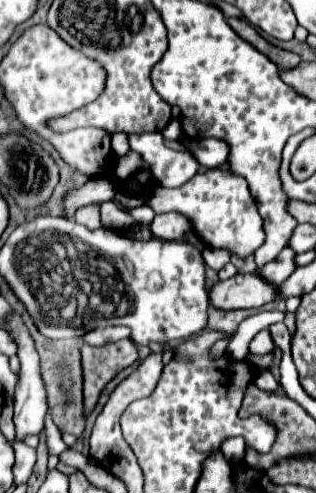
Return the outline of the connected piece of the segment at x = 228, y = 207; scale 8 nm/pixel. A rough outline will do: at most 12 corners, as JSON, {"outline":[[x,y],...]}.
{"outline":[[210,168],[146,204],[198,238],[246,258],[264,242],[242,176]]}

